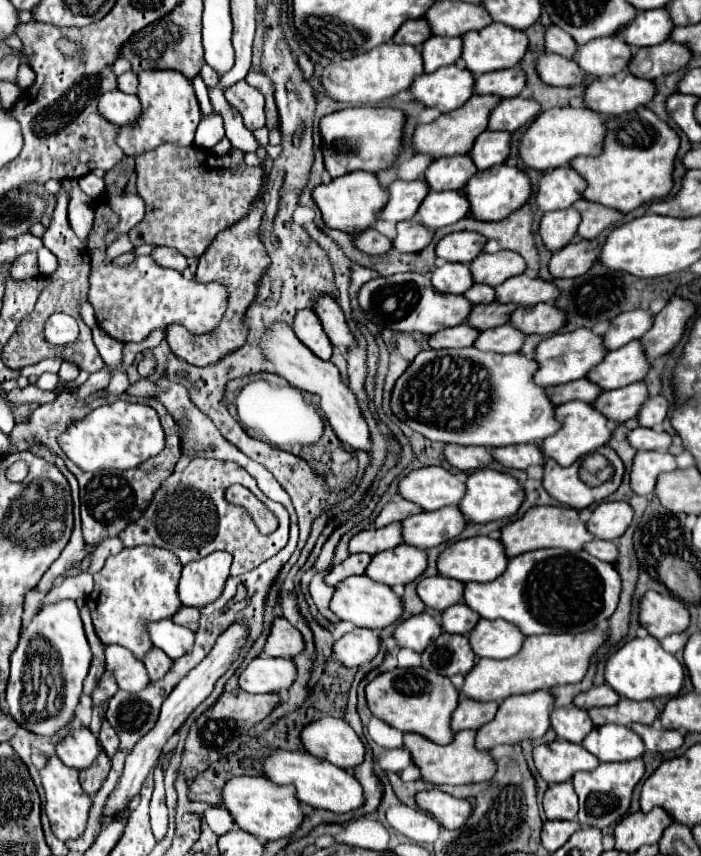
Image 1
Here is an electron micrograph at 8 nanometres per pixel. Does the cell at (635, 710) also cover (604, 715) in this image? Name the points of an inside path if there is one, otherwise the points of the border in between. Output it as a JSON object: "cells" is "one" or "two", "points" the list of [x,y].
{"cells":"one","points":[[620,717]]}

